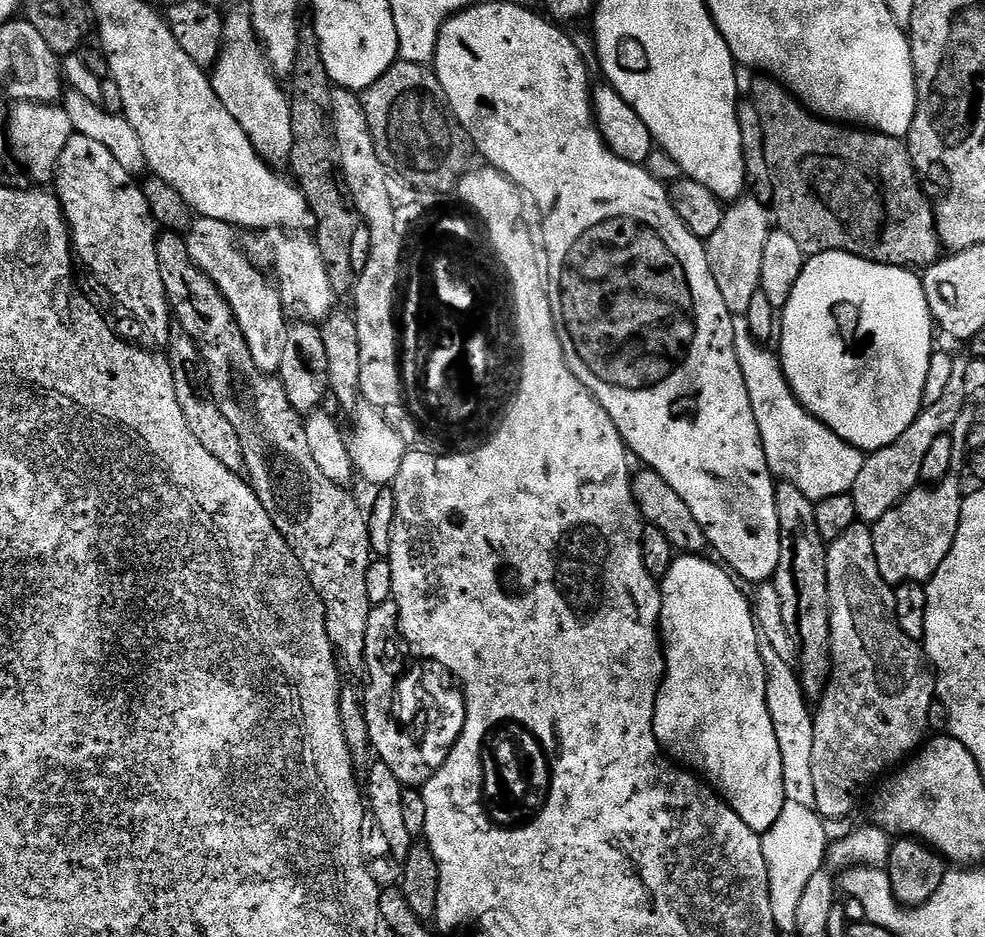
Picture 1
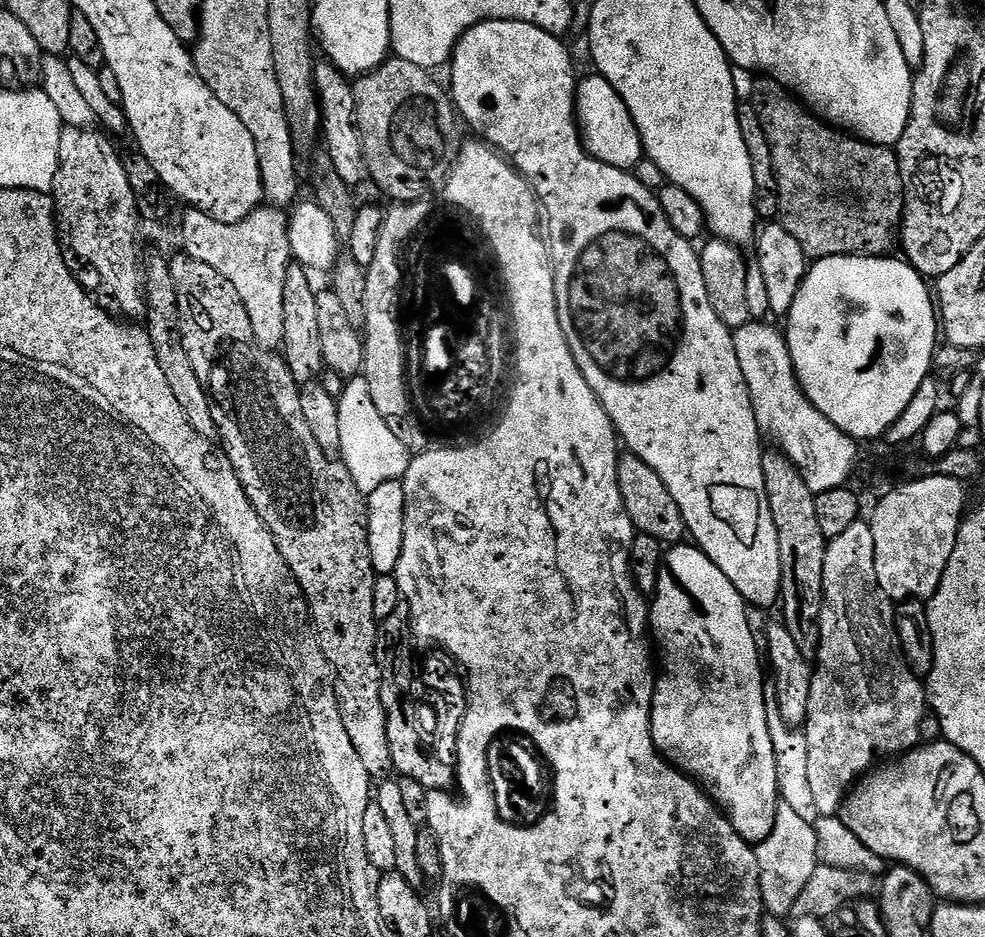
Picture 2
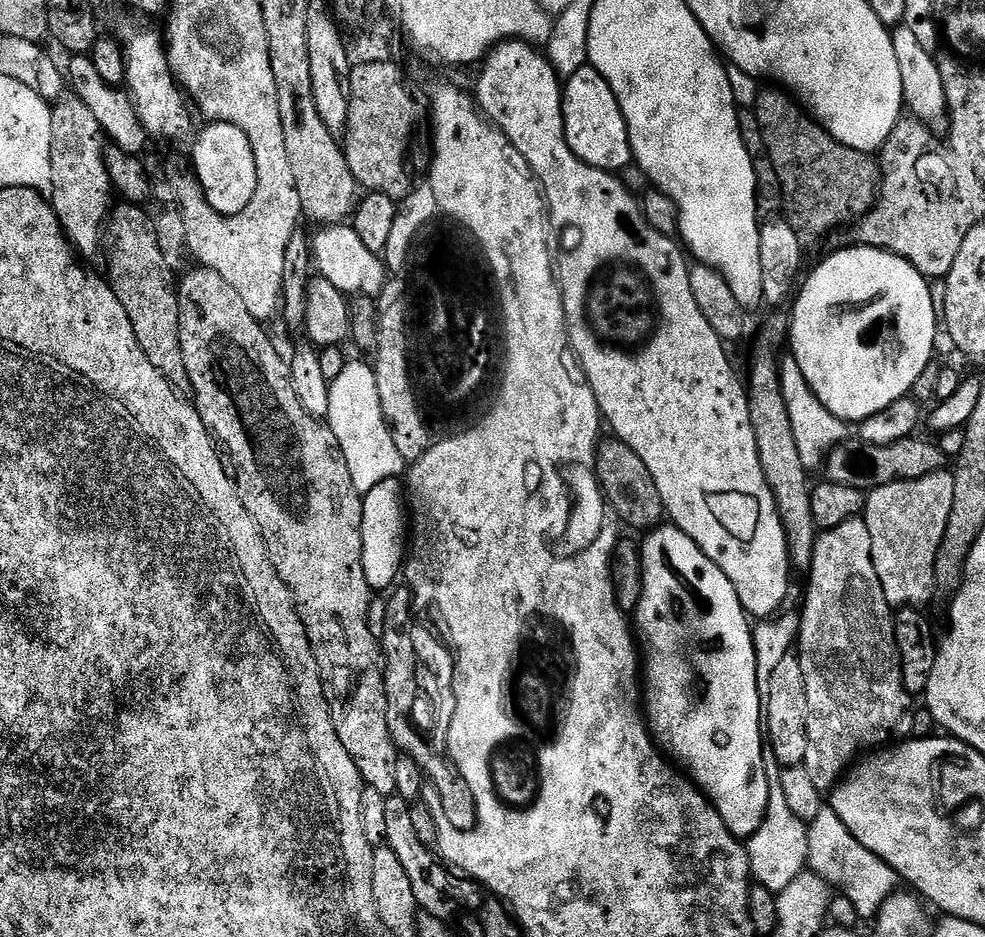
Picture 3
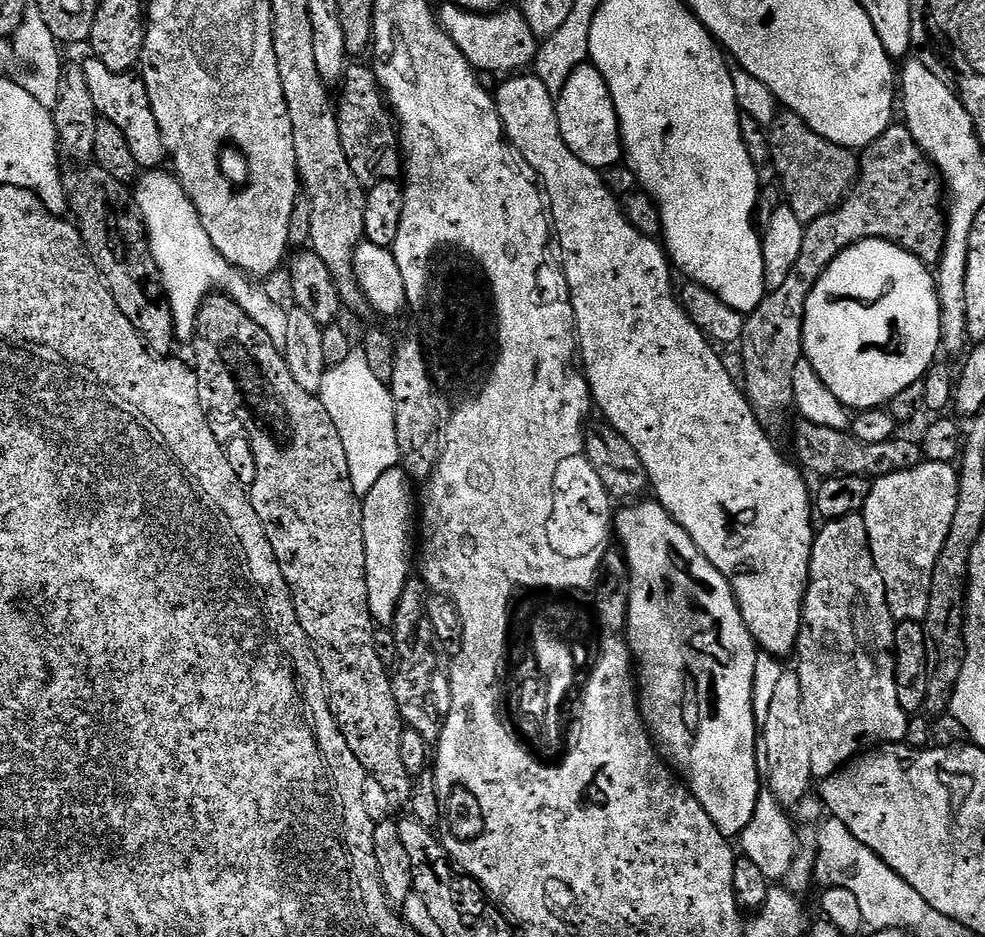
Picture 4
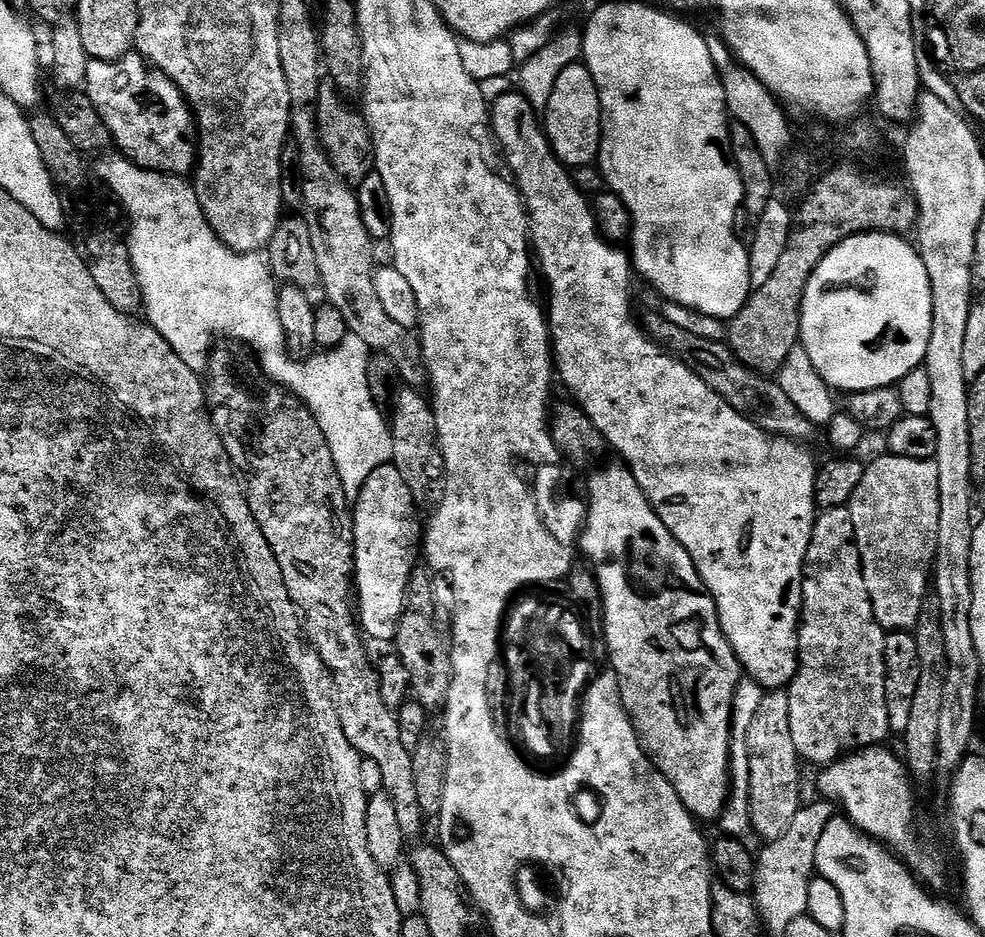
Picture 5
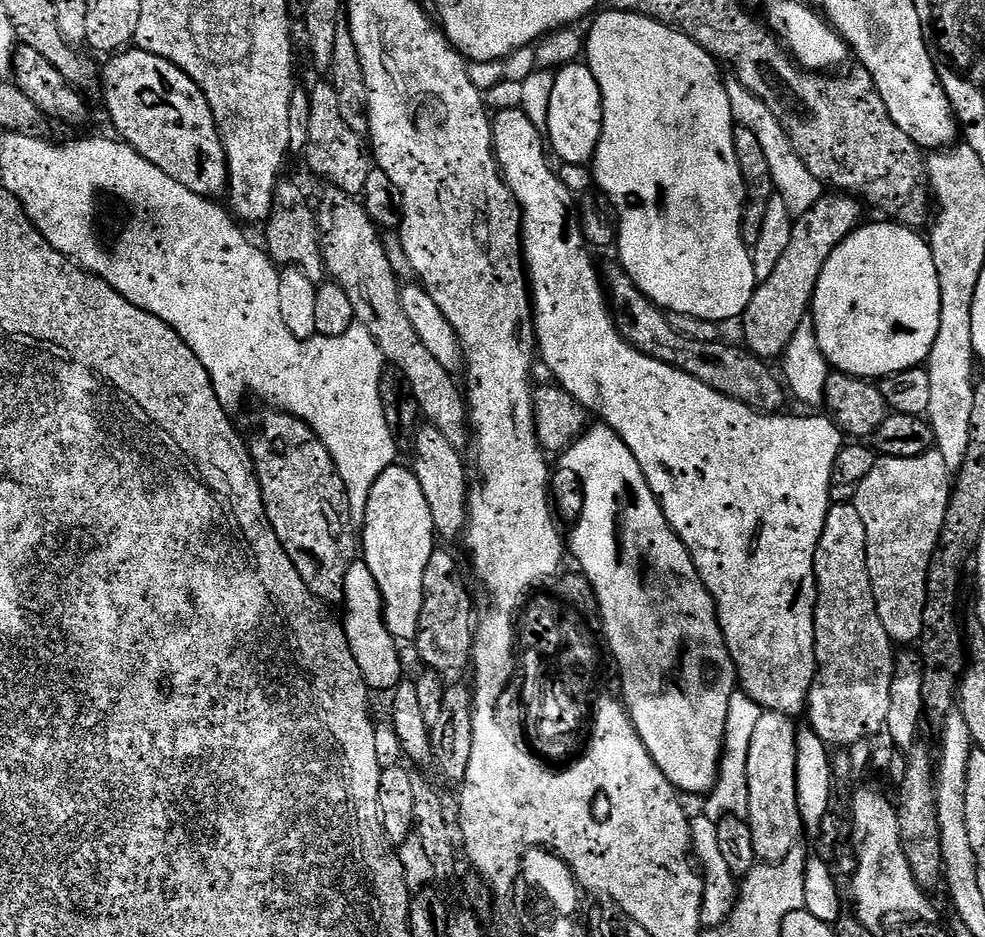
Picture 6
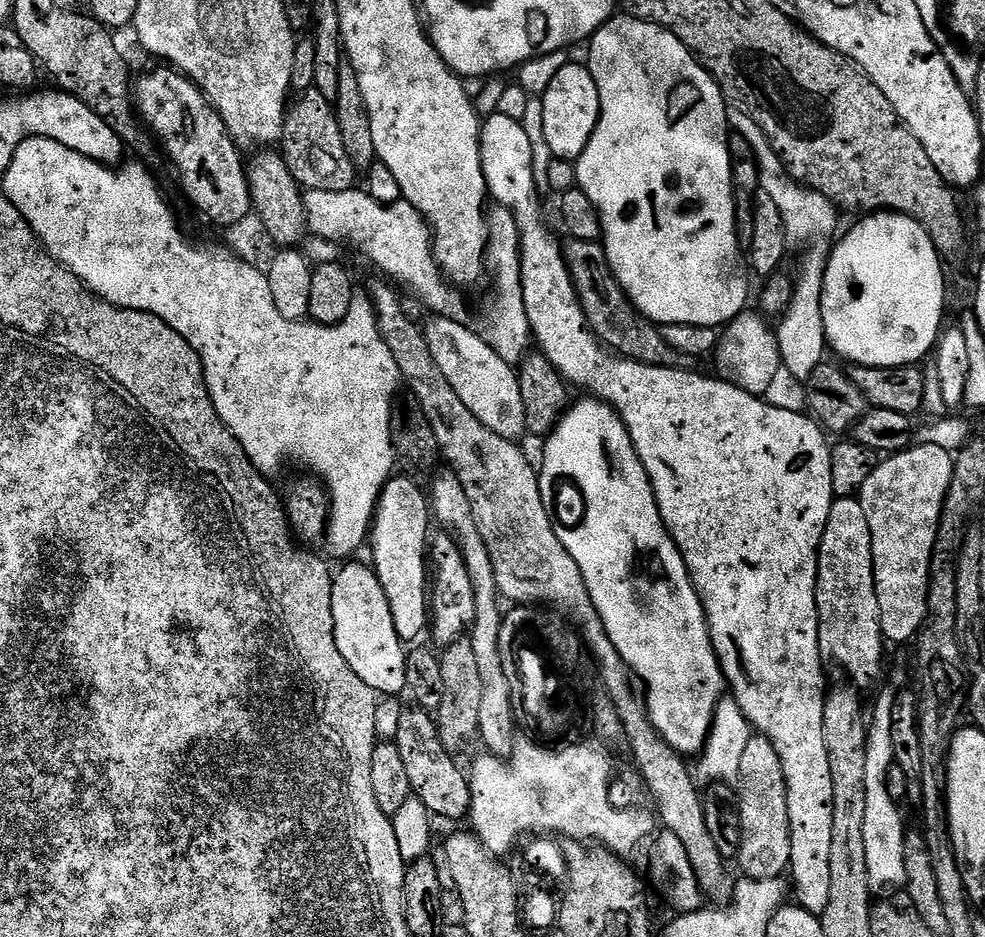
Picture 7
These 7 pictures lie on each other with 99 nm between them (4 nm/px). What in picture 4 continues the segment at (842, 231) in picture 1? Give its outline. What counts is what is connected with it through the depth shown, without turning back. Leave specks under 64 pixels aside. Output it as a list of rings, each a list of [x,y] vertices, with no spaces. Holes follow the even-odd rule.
[[[787,110],[777,111],[772,123],[767,125],[766,135],[768,138],[768,154],[770,157],[770,168],[778,181],[779,191],[786,199],[786,207],[794,210],[794,214],[805,226],[813,220],[822,218],[822,214],[832,212],[836,209],[844,197],[852,190],[853,184],[858,179],[858,156],[855,151],[838,146],[810,130],[802,118],[798,118]]]

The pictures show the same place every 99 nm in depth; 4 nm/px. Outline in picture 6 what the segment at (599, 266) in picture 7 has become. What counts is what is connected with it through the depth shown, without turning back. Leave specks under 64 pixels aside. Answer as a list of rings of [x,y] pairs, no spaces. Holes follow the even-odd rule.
[[[619,262],[603,265],[602,280],[610,293],[610,307],[616,321],[616,328],[620,331],[620,336],[627,344],[633,344],[642,354],[646,354],[658,362],[666,362],[666,366],[674,366],[678,370],[690,374],[690,378],[698,378],[698,382],[710,386],[710,390],[718,390],[718,394],[729,396],[732,400],[742,402],[746,407],[753,408],[755,412],[776,414],[783,409],[780,407],[784,404],[786,388],[782,383],[781,377],[777,373],[775,376],[768,369],[771,367],[761,360],[759,356],[752,355],[747,347],[739,346],[740,348],[735,348],[734,345],[724,344],[725,342],[720,340],[698,342],[694,338],[686,338],[686,334],[678,334],[678,330],[674,330],[674,326],[670,326],[668,321],[669,313],[658,307],[654,301],[648,300],[646,294],[642,294],[642,290],[638,290],[638,286],[634,286],[630,274],[626,274],[626,270]]]

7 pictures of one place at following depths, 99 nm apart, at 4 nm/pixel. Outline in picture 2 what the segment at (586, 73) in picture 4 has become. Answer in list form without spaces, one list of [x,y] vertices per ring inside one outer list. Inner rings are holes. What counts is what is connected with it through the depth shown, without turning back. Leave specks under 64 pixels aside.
[[[581,75],[576,86],[576,123],[584,149],[598,162],[606,162],[606,166],[630,170],[645,159],[638,126],[634,118],[630,118],[630,110],[626,110],[626,102],[622,102],[618,90],[614,90],[604,76],[591,75]]]

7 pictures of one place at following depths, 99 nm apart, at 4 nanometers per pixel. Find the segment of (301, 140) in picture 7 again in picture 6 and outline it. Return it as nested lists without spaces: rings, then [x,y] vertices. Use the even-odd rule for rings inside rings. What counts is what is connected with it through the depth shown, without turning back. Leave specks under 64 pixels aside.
[[[331,82],[311,85],[312,105],[310,106],[309,143],[302,153],[308,159],[308,168],[316,176],[321,176],[331,187],[341,188],[346,194],[359,197],[366,186],[370,169],[370,156],[361,133],[350,130],[338,110],[338,94],[334,94]]]

